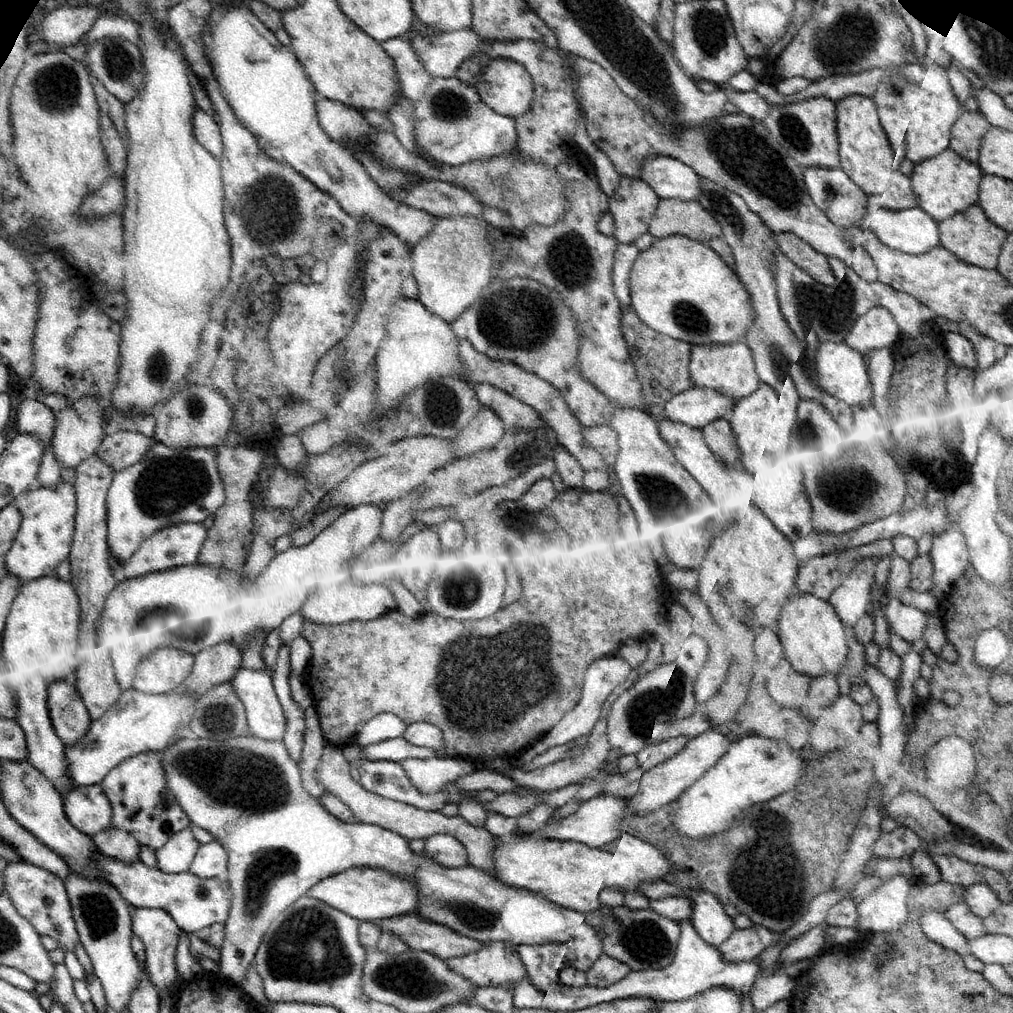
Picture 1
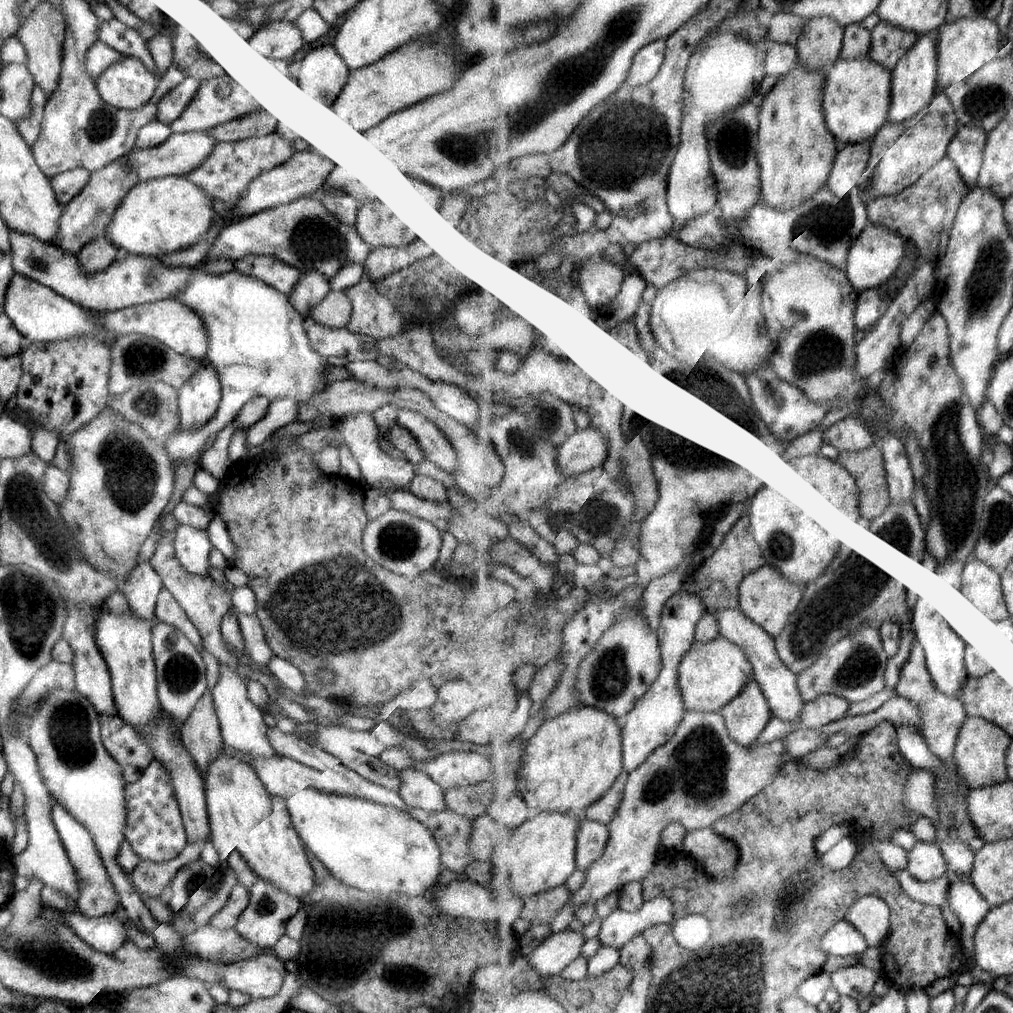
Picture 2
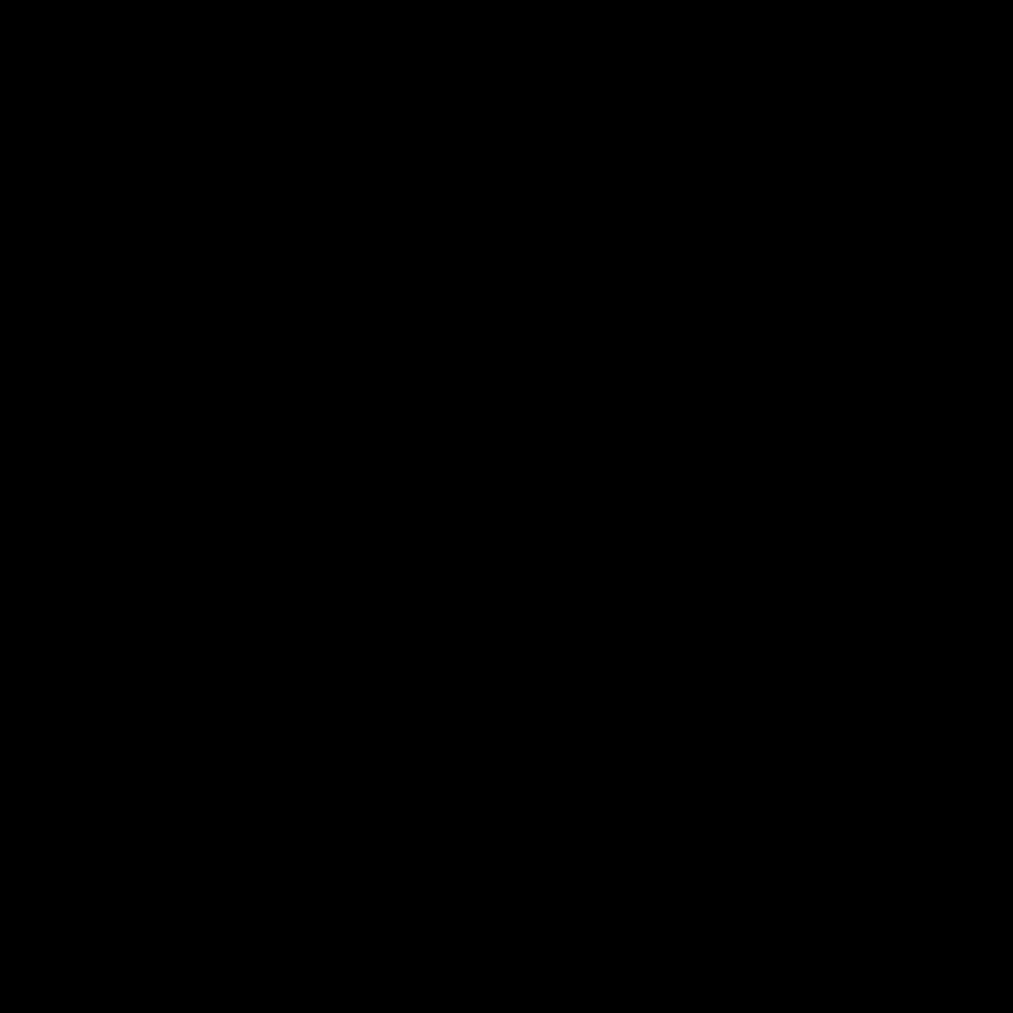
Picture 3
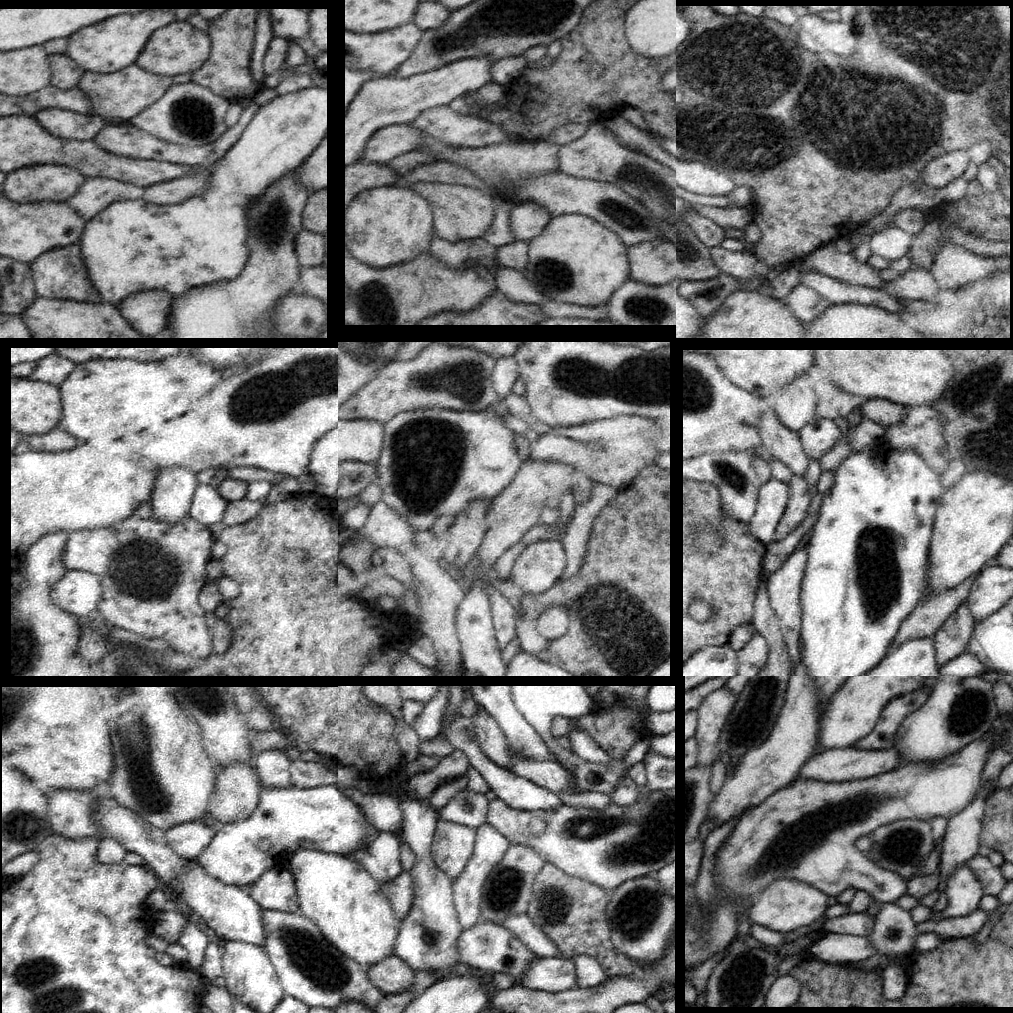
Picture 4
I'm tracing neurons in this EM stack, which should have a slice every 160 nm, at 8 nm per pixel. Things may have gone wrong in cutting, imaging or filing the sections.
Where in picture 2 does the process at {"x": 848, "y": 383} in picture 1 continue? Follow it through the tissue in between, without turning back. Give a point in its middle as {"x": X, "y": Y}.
{"x": 780, "y": 685}

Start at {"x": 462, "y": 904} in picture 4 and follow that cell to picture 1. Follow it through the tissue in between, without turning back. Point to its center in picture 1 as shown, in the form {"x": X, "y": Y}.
{"x": 265, "y": 720}

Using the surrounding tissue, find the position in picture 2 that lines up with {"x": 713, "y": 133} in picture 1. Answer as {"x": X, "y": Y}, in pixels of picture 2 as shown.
{"x": 958, "y": 451}

